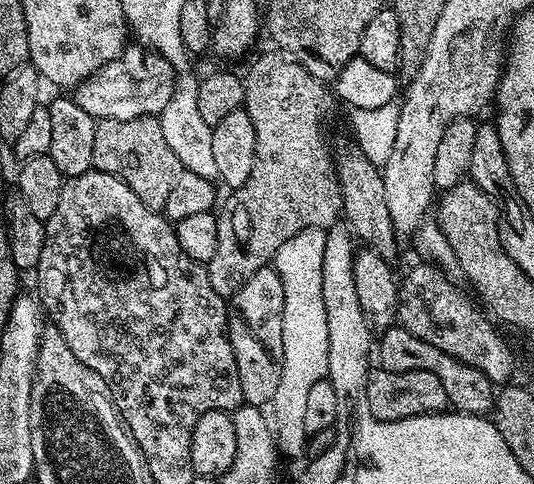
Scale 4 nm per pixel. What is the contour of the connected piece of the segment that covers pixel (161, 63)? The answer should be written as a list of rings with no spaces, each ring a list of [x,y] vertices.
[[[138,48],[124,49],[117,59],[102,65],[94,75],[74,86],[73,100],[77,107],[81,107],[81,111],[96,119],[137,119],[163,112],[165,103],[169,103],[175,90],[177,71],[160,53]]]

